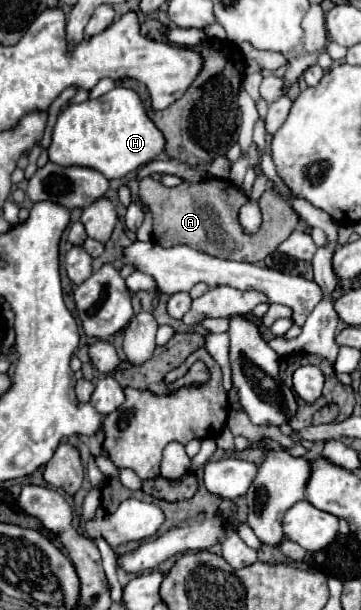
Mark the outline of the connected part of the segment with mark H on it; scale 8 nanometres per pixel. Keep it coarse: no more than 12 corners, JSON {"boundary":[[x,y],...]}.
{"boundary":[[139,96],[67,104],[53,164],[123,178],[163,152]]}

